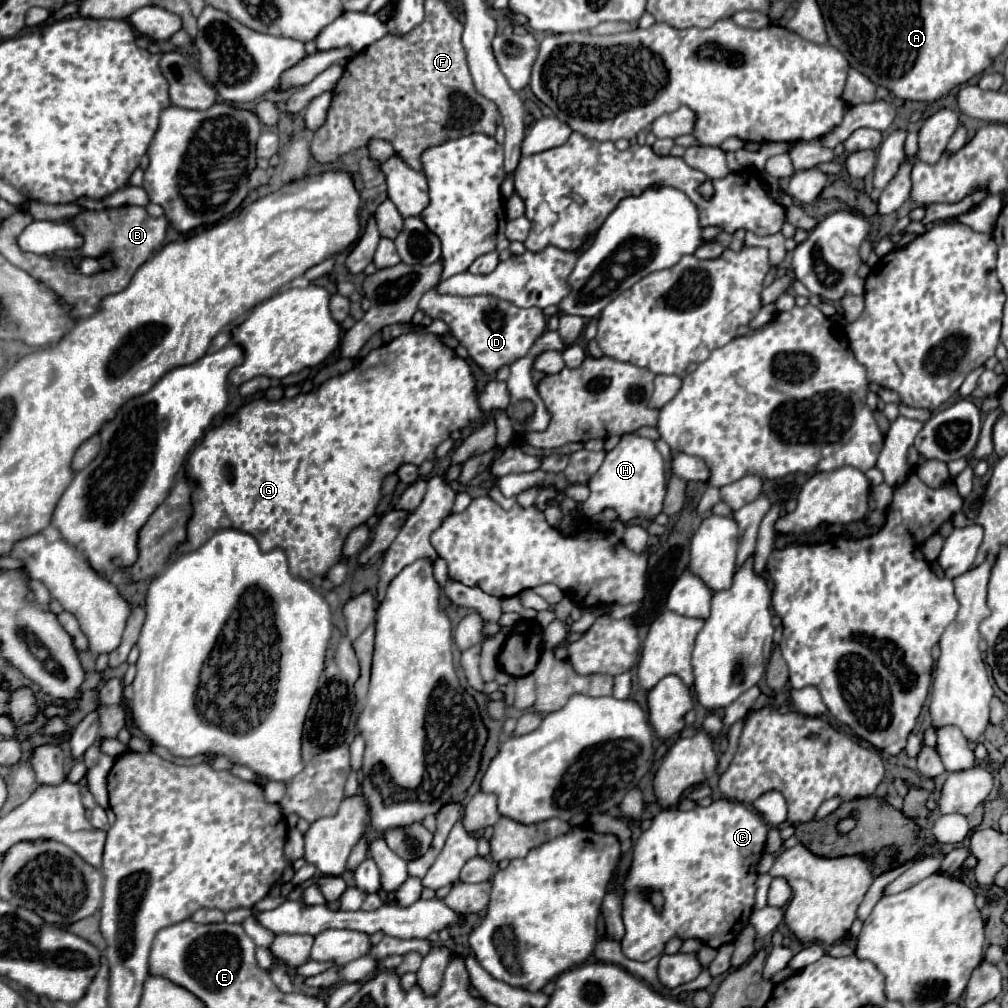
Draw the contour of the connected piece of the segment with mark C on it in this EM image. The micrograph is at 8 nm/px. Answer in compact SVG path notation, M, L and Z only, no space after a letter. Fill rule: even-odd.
M714 800L710 806L696 806L688 812L666 808L654 816L650 828L642 832L634 846L632 864L624 882L624 926L626 936L622 940L624 956L640 962L648 962L664 952L666 942L672 936L700 938L712 948L720 948L726 942L732 942L740 930L748 924L754 906L754 882L756 882L756 864L762 858L766 844L768 826L766 822L750 808L734 800ZM642 890L660 890L664 896L662 912L656 912L654 906L642 898Z

